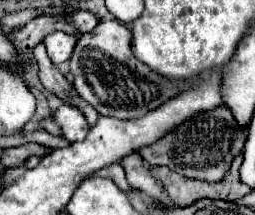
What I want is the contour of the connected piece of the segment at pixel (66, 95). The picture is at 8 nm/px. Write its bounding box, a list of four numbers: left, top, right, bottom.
[33,43,73,105]

